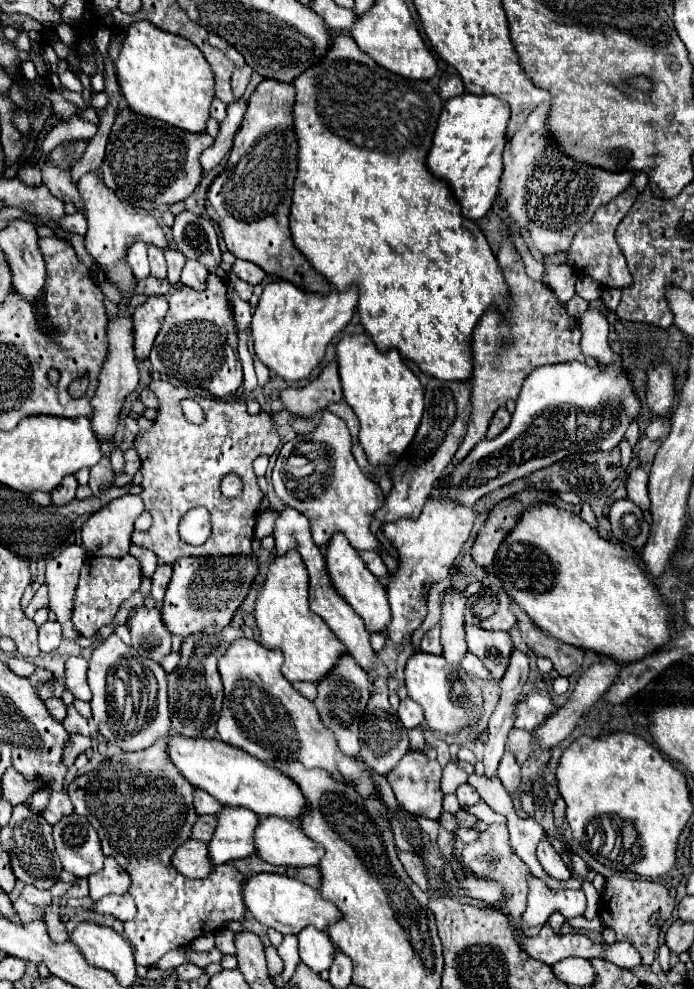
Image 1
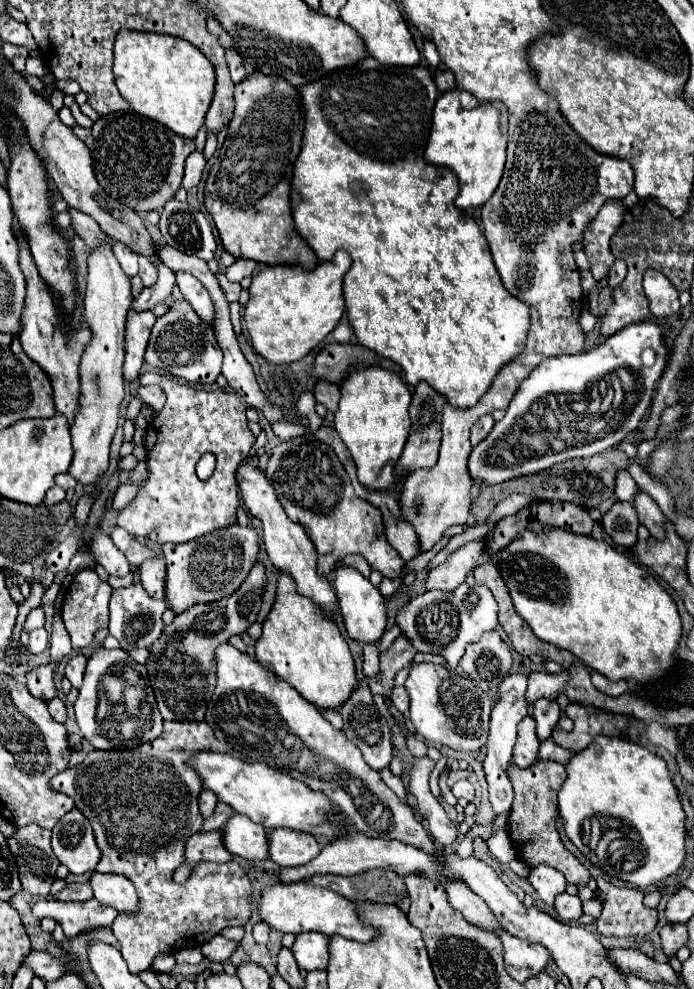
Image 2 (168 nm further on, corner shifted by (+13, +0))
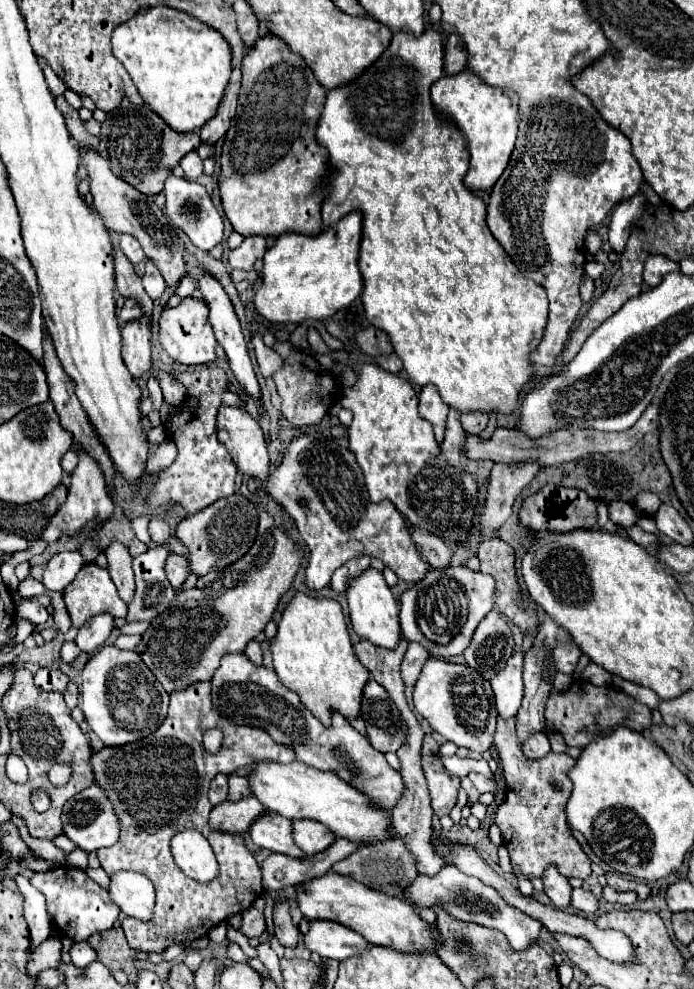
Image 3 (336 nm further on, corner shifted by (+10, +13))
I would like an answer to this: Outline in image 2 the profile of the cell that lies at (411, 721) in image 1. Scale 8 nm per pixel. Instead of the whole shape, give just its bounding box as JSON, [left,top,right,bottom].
[391,686,409,714]

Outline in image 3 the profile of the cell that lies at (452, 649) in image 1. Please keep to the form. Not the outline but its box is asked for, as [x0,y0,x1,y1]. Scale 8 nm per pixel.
[478,463,540,537]

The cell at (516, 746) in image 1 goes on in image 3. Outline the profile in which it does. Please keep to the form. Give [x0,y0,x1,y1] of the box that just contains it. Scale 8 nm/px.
[494,717,592,879]

